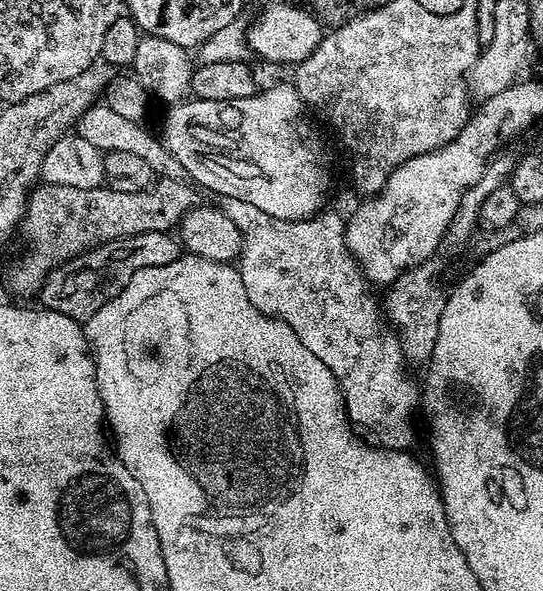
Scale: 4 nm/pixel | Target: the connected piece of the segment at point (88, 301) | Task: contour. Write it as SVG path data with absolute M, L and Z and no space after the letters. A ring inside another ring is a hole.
M148 231L131 237L117 237L114 241L87 249L71 261L58 265L47 275L40 290L41 304L47 309L68 315L73 321L85 322L87 317L109 303L138 269L167 265L180 256L179 242L170 236L169 232Z

